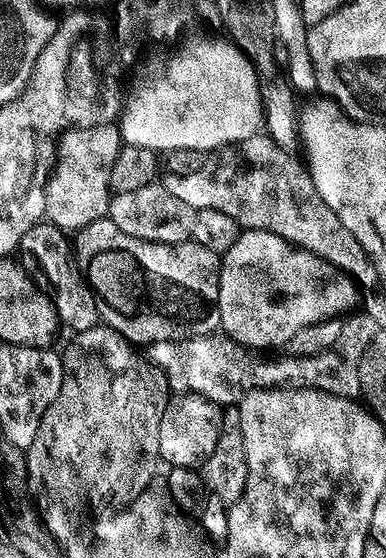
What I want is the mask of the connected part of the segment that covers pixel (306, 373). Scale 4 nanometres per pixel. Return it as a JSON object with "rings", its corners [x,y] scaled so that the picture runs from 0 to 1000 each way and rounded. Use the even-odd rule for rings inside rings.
{"rings":[[[497,600],[482,608],[412,611],[386,625],[386,645],[430,672],[446,706],[508,704],[573,729],[617,726],[635,708],[668,697],[821,697],[912,715],[935,706],[927,652],[883,643],[865,629],[801,640],[733,636],[725,647],[679,647],[671,640],[679,638],[617,618],[585,600]]]}

